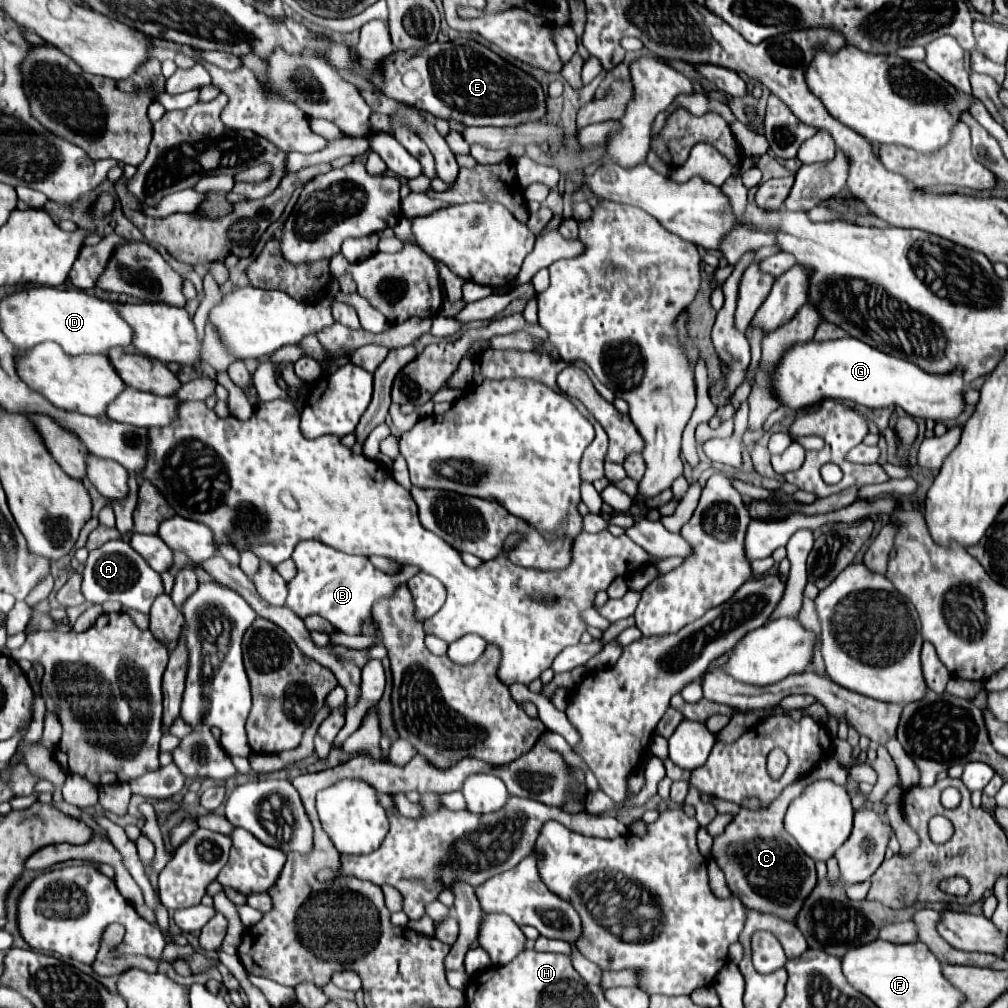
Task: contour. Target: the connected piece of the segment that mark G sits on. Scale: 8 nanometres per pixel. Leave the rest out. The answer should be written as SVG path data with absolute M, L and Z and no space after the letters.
M845 337L845 339L835 339L835 341L809 341L809 343L799 343L789 347L783 357L777 361L773 371L769 373L771 379L771 391L773 397L781 407L791 407L791 409L807 409L811 405L817 405L825 399L841 399L841 401L855 401L865 407L877 409L877 407L887 407L887 405L901 405L907 415L911 417L927 417L933 421L945 421L945 419L957 419L959 413L963 411L963 379L961 373L953 375L929 375L921 371L915 363L897 359L891 355L885 355L863 341L855 337Z

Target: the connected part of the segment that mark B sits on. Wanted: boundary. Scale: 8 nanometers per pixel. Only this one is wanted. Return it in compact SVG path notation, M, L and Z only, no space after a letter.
M299 541L291 559L295 561L297 575L287 583L287 607L301 619L321 615L347 635L361 633L361 623L371 617L375 599L393 595L395 587L405 583L403 575L383 573L367 557L347 555L321 541Z

